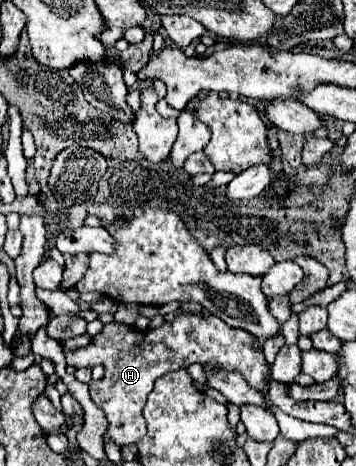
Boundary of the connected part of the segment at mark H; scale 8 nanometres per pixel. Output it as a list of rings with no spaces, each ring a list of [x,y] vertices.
[[[180,313],[172,323],[164,323],[152,331],[138,331],[130,325],[108,323],[104,331],[94,337],[88,347],[64,349],[64,341],[58,341],[62,353],[66,355],[66,363],[74,367],[96,367],[104,365],[106,375],[100,381],[90,381],[89,393],[92,401],[106,413],[108,431],[104,439],[112,439],[118,447],[136,443],[142,433],[146,433],[146,421],[142,417],[142,409],[146,397],[154,385],[154,381],[166,373],[186,369],[192,363],[216,363],[224,369],[236,369],[244,375],[244,379],[254,387],[262,389],[264,377],[268,373],[268,365],[262,353],[262,347],[256,339],[240,329],[232,329],[222,323],[218,317],[198,317]]]

